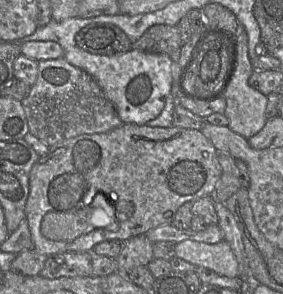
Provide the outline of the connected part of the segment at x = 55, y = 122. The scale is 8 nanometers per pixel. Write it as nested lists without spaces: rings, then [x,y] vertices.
[[[64,57],[38,61],[37,80],[21,102],[29,132],[50,147],[79,135],[105,133],[123,124],[98,83]]]

